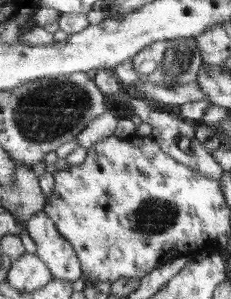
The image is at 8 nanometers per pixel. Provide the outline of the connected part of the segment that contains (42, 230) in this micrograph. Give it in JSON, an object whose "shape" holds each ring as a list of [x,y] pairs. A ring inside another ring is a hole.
{"shape":[[[39,212],[27,222],[26,228],[37,245],[37,255],[47,264],[55,279],[75,282],[84,278],[74,245],[59,232],[49,213]]]}

